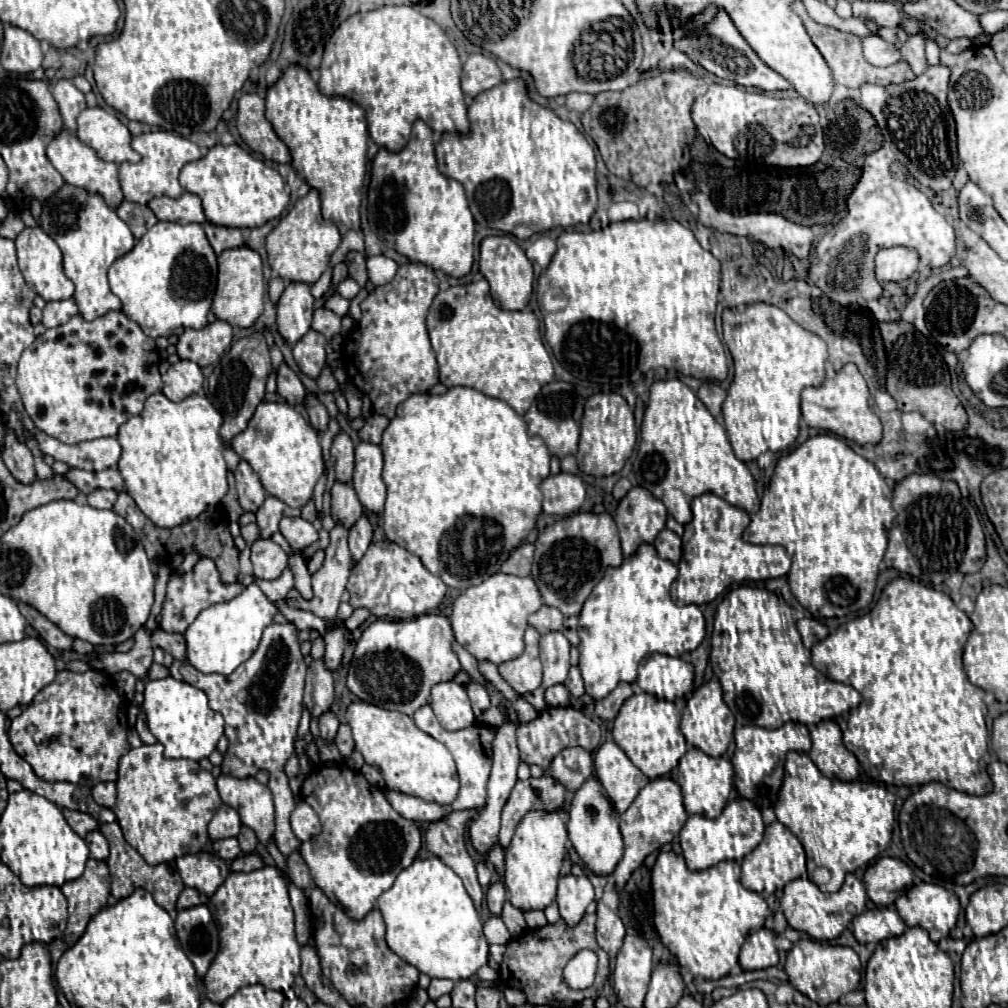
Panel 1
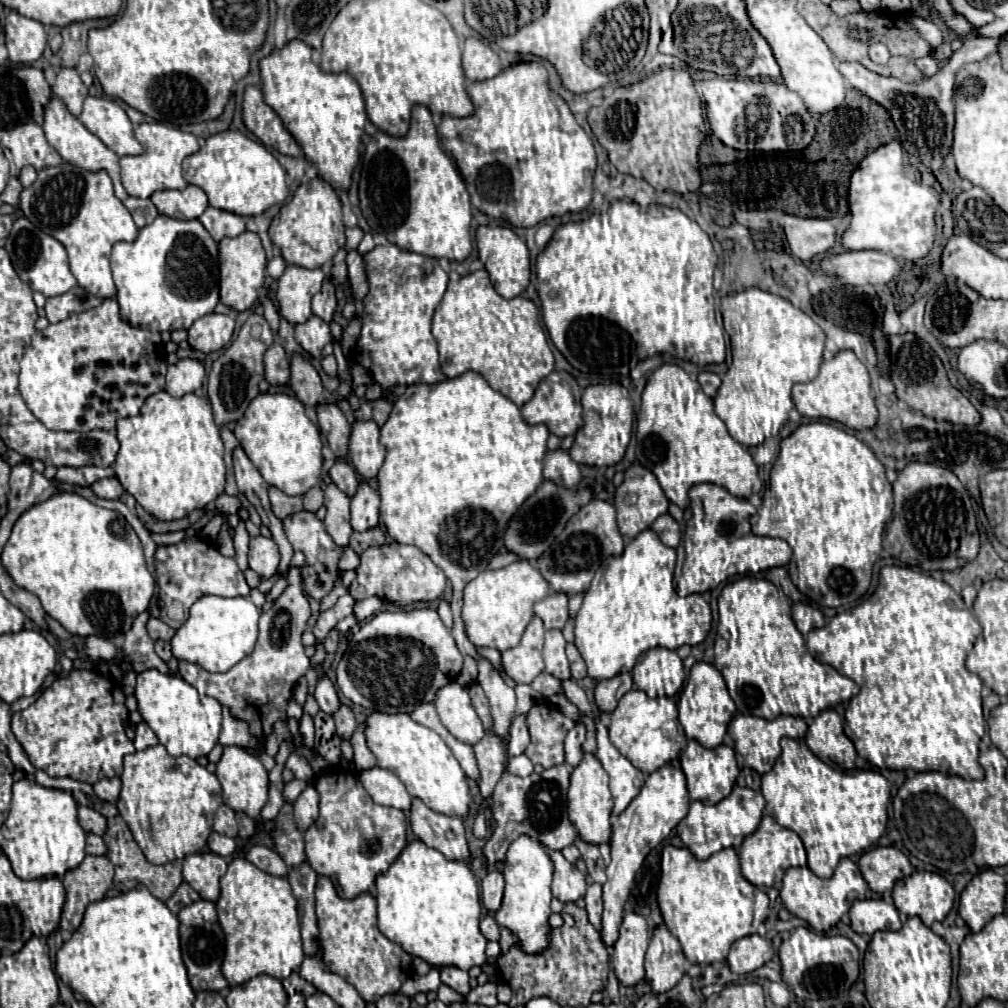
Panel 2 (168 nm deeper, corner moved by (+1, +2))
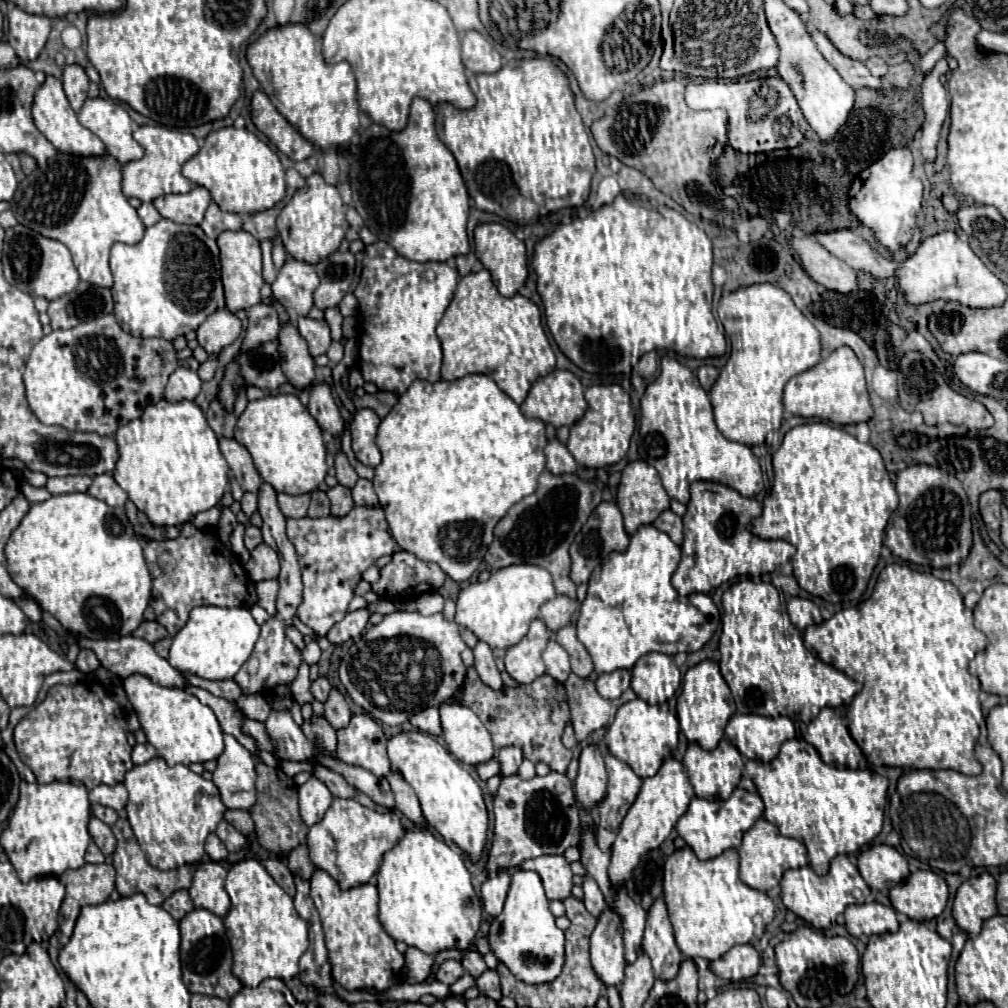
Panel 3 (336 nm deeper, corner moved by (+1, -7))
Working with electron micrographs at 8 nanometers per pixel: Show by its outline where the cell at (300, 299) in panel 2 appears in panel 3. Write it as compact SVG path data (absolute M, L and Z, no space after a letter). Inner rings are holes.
M288 258L278 270L272 284L274 298L286 308L294 310L298 316L308 316L312 308L312 292L318 286L318 274L312 264Z

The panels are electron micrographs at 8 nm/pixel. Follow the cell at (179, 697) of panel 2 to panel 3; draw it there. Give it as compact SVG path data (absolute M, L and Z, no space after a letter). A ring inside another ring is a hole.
M134 674L122 682L130 704L134 706L140 726L148 738L148 742L158 750L158 756L166 760L166 764L194 764L216 760L224 750L224 734L214 716L214 712L200 704L196 696L188 694L182 688L166 688L154 684L150 678Z

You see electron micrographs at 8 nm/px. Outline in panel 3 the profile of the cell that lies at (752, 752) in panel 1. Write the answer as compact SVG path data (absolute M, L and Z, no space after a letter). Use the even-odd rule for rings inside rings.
M734 714L726 726L726 738L748 760L768 764L778 756L786 740L796 738L796 728L790 718L764 718L756 714Z

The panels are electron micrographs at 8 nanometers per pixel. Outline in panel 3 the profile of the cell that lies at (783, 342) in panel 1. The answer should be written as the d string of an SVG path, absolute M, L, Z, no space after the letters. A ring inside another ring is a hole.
M754 284L722 296L718 304L718 318L724 324L725 336L730 342L726 344L725 352L726 354L728 351L730 358L710 390L716 426L728 440L734 440L738 444L746 446L764 444L766 434L778 430L782 424L782 414L784 414L782 392L786 382L798 372L806 372L820 362L820 352L822 352L820 334L812 326L812 322L808 322L804 314L794 306L792 298L782 288L776 288L772 284Z

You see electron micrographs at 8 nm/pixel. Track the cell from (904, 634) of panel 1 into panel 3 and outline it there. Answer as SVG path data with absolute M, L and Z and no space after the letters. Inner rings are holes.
M908 564L886 566L874 586L872 596L856 608L842 610L822 622L806 628L804 644L822 662L844 672L862 684L862 692L852 700L848 710L850 734L862 748L872 766L892 766L910 770L956 770L966 776L978 776L982 764L974 758L980 710L980 682L970 676L968 662L976 650L984 650L986 636L976 630L972 610L962 602L952 582L924 574Z

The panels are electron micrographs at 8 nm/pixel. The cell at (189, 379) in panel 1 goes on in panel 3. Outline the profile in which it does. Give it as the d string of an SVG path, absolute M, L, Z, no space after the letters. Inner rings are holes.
M176 368L166 384L164 398L168 402L180 402L180 400L194 400L200 394L202 380L196 372L190 368Z

